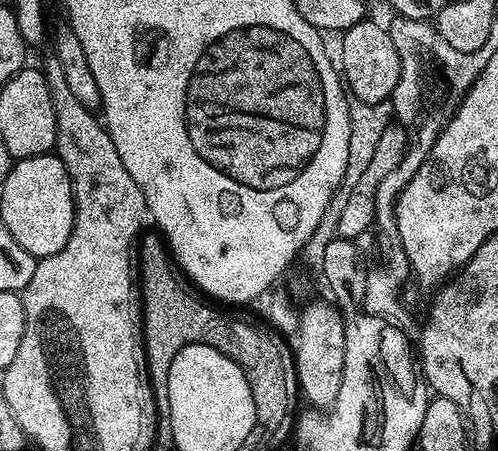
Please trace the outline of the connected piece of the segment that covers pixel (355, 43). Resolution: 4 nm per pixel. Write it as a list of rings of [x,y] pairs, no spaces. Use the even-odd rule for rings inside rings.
[[[365,19],[354,23],[354,27],[343,30],[338,53],[338,69],[343,84],[351,96],[364,103],[376,104],[389,100],[395,89],[401,88],[400,55],[388,34],[387,28],[376,21]]]

